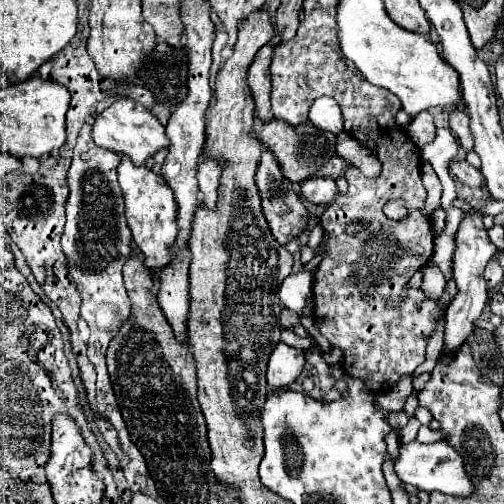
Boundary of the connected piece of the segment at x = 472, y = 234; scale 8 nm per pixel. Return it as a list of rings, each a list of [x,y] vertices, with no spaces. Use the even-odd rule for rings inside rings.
[[[479,214],[475,216],[465,216],[459,224],[457,230],[457,250],[455,250],[455,264],[453,264],[453,276],[459,288],[459,294],[455,296],[455,300],[449,304],[447,308],[447,326],[445,326],[445,358],[449,358],[465,340],[467,336],[473,332],[475,328],[475,320],[481,316],[483,306],[487,304],[487,284],[483,278],[483,270],[487,266],[487,262],[493,258],[493,254],[497,252],[495,244],[491,244],[487,230],[483,228],[483,218]]]

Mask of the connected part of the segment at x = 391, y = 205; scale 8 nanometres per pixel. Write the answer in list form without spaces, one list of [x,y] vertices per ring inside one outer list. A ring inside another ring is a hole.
[[[402,199],[389,201],[384,206],[383,212],[393,221],[397,221],[397,216],[406,216],[408,214],[405,202]]]

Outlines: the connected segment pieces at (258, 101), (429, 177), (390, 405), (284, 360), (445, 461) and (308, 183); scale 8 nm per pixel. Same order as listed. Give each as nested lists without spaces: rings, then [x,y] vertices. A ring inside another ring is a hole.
[[[263,46],[253,64],[249,66],[249,74],[247,74],[247,84],[251,88],[253,100],[255,100],[255,114],[257,120],[261,122],[269,122],[273,118],[271,114],[271,106],[269,106],[269,96],[271,96],[271,84],[269,84],[269,64],[271,64],[271,54],[273,54],[273,46]]]
[[[421,162],[421,180],[423,180],[423,186],[427,190],[427,200],[421,206],[421,214],[427,220],[431,220],[431,214],[441,206],[441,192],[443,190],[441,190],[441,182],[439,182],[439,178],[429,162]]]
[[[403,376],[391,390],[387,390],[387,392],[383,392],[383,394],[377,394],[379,404],[381,404],[385,410],[389,410],[389,412],[399,412],[399,410],[403,410],[407,396],[413,392],[411,382],[413,382],[413,376]]]
[[[283,342],[277,344],[277,348],[273,350],[271,358],[269,358],[269,366],[267,366],[267,382],[271,386],[273,392],[287,388],[291,382],[295,382],[301,374],[305,366],[305,358],[303,358],[303,350],[291,348]]]
[[[417,440],[409,444],[401,444],[401,452],[395,460],[395,472],[405,484],[413,484],[425,492],[443,492],[451,496],[463,496],[463,498],[473,494],[473,482],[465,472],[463,458],[445,440],[433,444],[421,444]]]
[[[315,176],[297,184],[297,196],[305,198],[311,204],[329,204],[337,192],[337,184],[331,178]]]

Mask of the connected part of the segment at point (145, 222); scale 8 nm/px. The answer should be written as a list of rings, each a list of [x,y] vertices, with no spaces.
[[[121,156],[121,164],[117,172],[125,198],[125,218],[127,218],[127,226],[131,228],[133,242],[143,252],[145,266],[153,272],[161,272],[165,266],[173,262],[171,246],[175,244],[179,234],[177,202],[173,198],[173,190],[169,190],[163,176],[157,176],[145,166],[135,166],[127,156]]]

